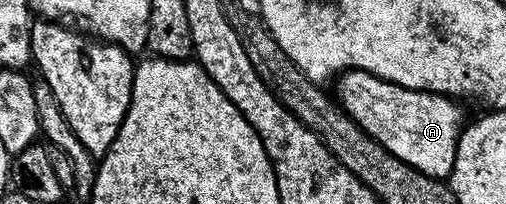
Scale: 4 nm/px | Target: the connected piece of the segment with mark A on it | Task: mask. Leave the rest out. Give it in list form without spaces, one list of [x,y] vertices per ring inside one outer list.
[[[367,71],[341,72],[337,76],[337,83],[337,102],[346,114],[353,117],[356,125],[360,125],[360,129],[364,129],[376,142],[384,145],[384,149],[388,149],[388,153],[400,157],[400,161],[412,165],[416,170],[422,171],[434,179],[449,180],[450,170],[453,169],[453,159],[456,157],[459,132],[464,127],[462,111],[458,108],[461,106],[451,96],[433,95],[430,91],[413,91],[376,77]]]

